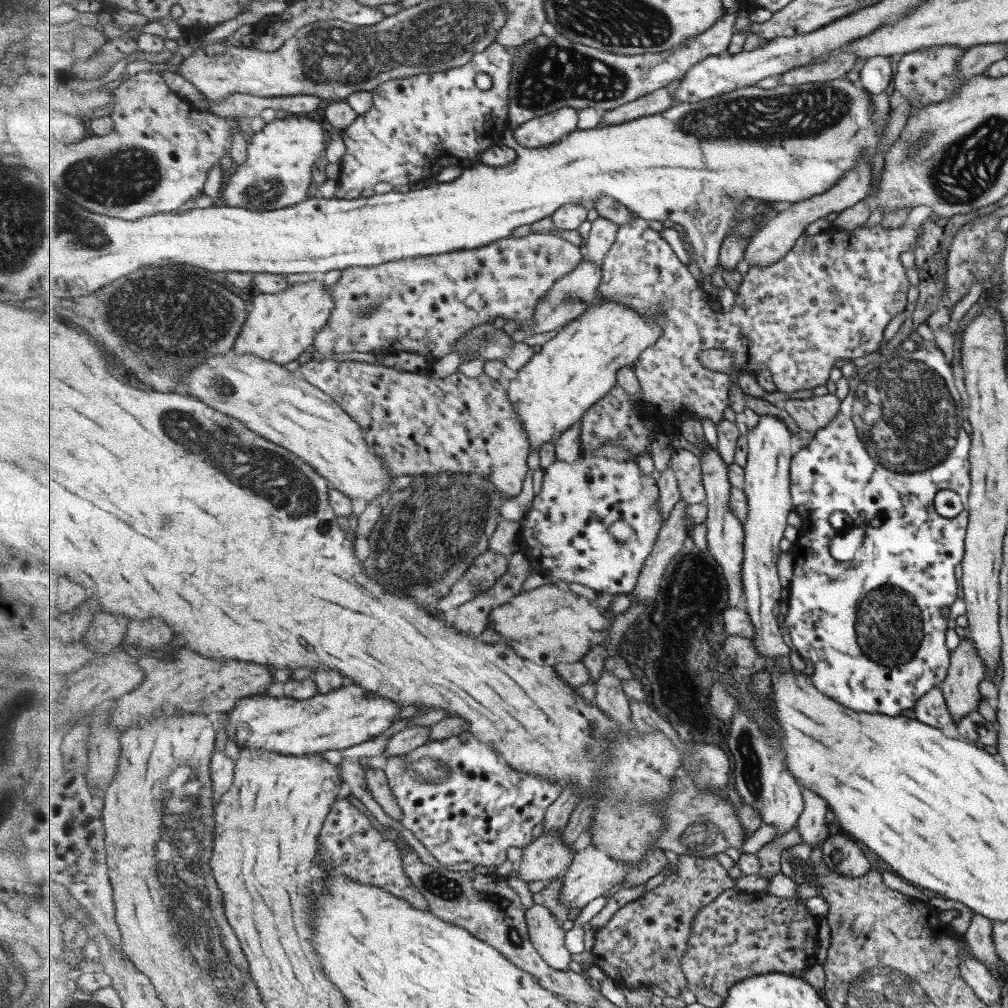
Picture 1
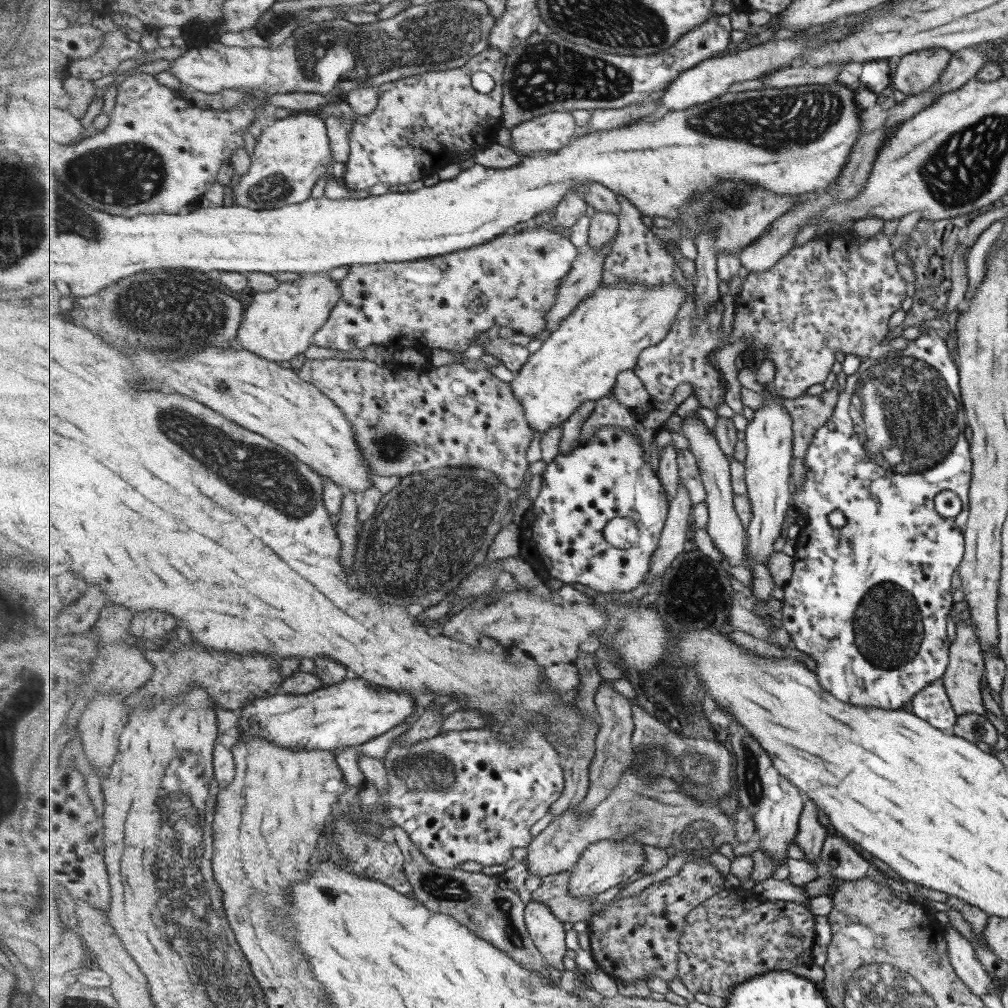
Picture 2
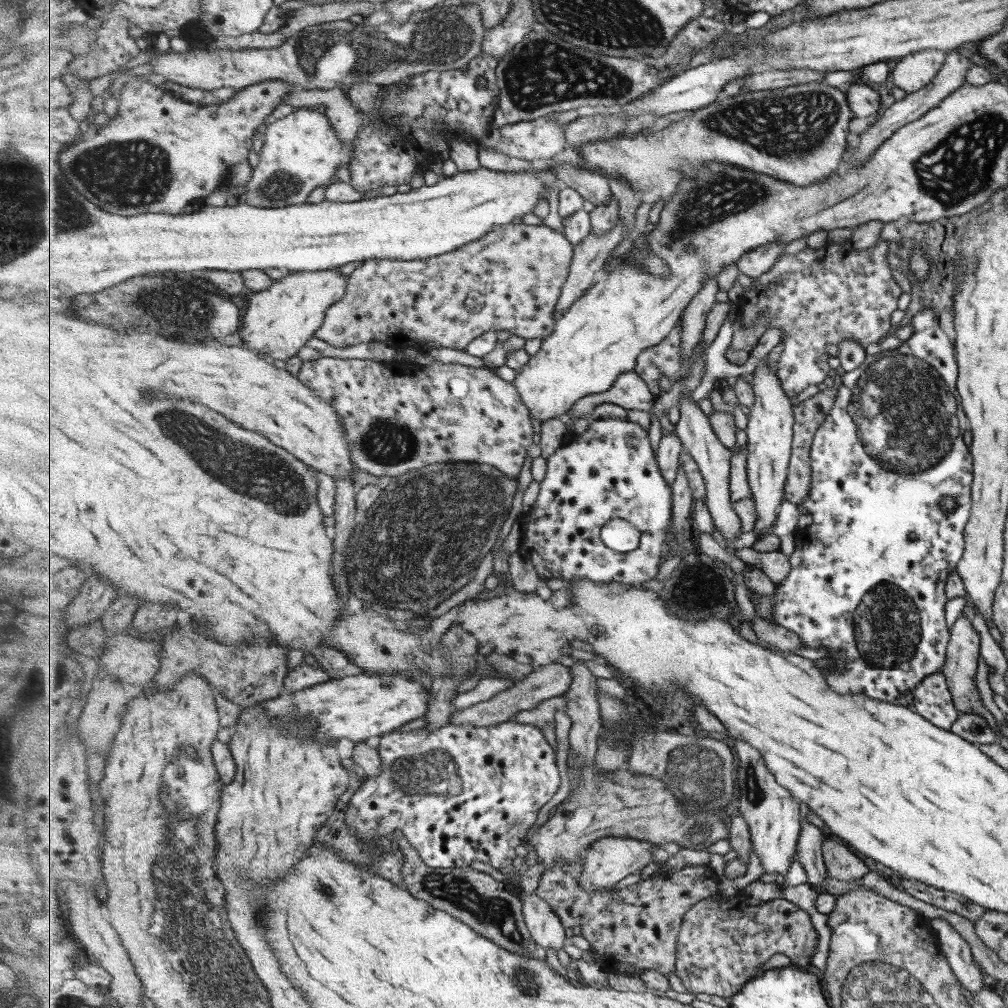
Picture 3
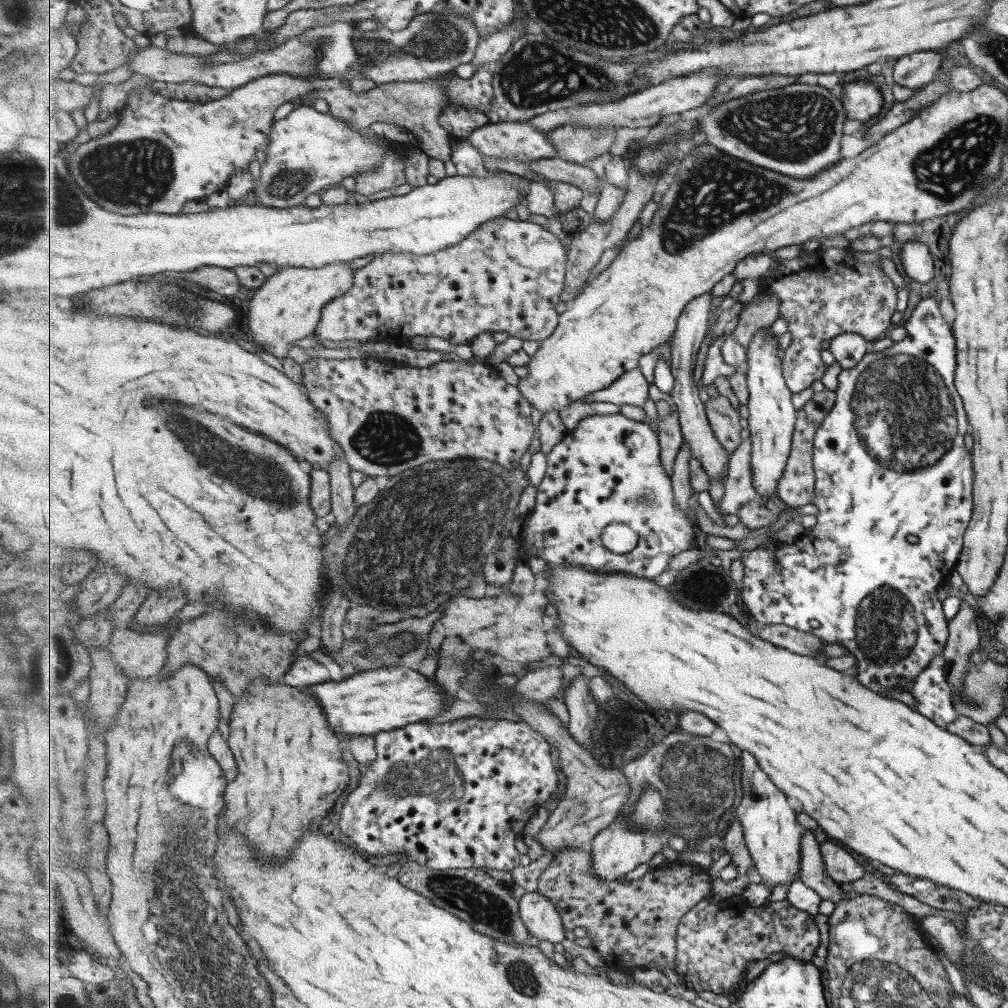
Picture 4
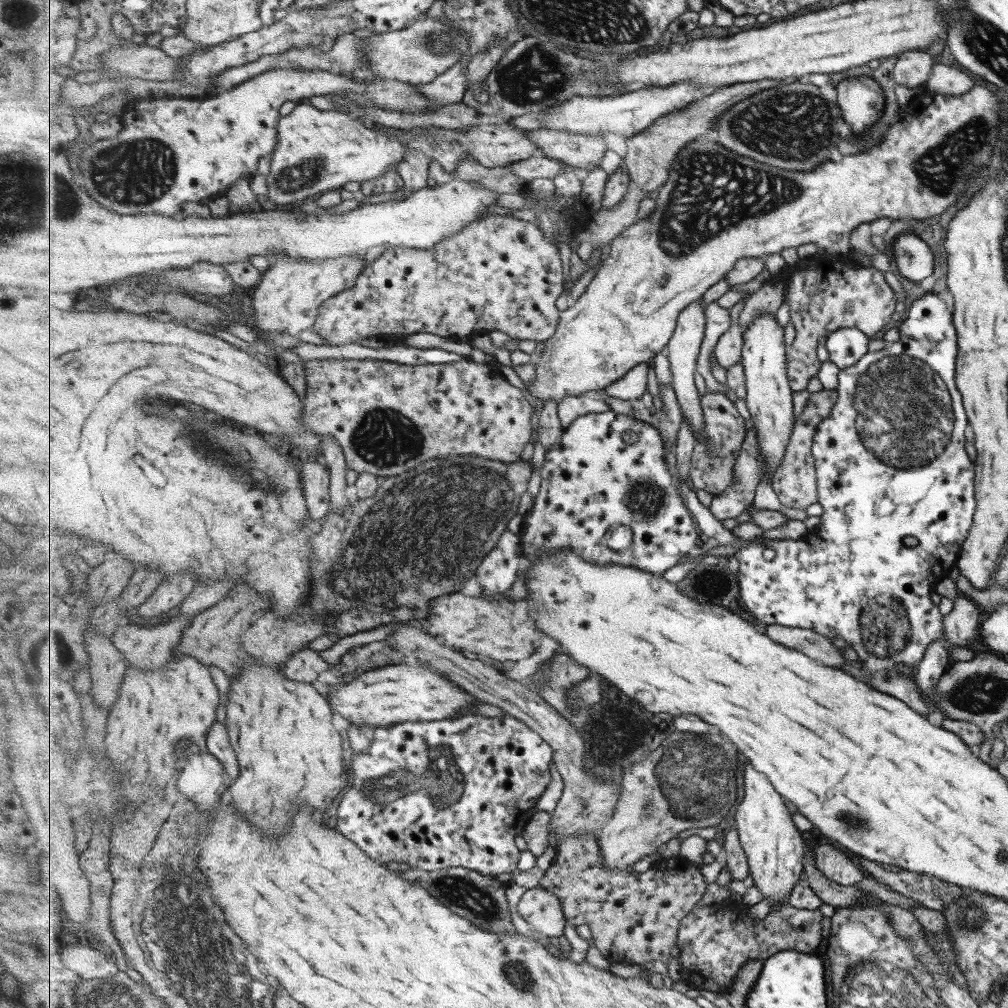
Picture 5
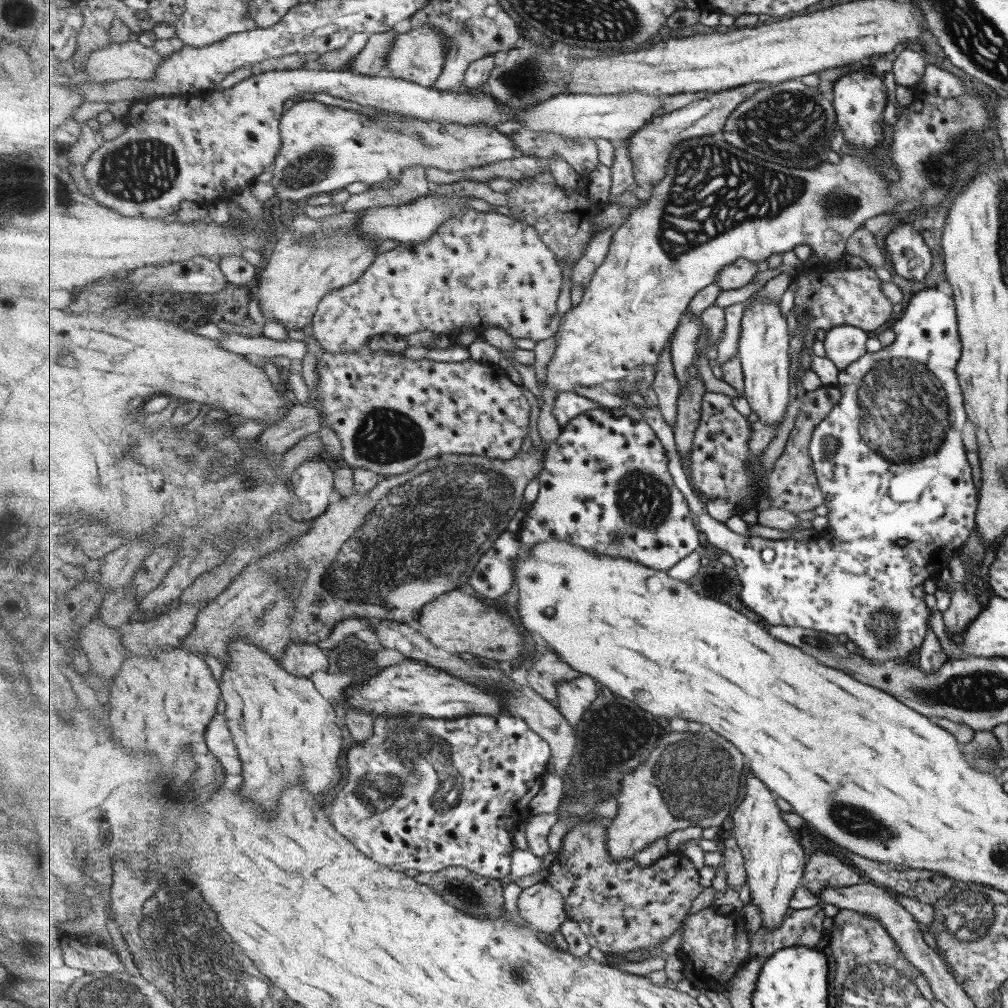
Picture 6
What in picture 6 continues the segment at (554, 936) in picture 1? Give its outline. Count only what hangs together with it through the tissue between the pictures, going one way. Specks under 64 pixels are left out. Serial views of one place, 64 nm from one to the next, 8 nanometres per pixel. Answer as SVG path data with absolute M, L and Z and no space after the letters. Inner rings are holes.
M547 882L523 890L517 900L519 915L527 924L547 936L561 930L569 915L566 912L566 899Z

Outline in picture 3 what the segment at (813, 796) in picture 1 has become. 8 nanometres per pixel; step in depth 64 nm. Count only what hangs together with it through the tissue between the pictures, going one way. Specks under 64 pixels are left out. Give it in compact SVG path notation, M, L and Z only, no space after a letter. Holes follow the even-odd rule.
M801 801L803 830L799 837L798 859L807 869L807 884L812 887L825 887L823 880L827 878L826 868L820 851L822 841L827 836L824 829L807 821L809 807Z

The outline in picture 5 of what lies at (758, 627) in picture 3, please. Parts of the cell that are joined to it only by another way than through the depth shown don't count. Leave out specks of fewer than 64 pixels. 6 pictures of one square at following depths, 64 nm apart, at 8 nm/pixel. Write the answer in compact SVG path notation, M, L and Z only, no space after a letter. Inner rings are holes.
M771 624L767 626L765 635L769 635L775 643L801 651L807 657L814 659L823 666L834 667L843 671L847 663L843 653L839 653L831 645L831 641L812 632L811 629Z

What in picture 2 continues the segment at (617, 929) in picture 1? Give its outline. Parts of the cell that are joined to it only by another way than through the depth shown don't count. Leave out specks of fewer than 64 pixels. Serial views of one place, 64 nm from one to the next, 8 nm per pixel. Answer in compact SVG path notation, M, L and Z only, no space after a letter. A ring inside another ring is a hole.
M703 857L701 861L687 861L676 875L655 882L641 894L614 898L591 913L594 898L581 900L571 896L571 875L573 870L543 877L542 888L532 893L532 899L550 906L561 922L587 922L592 956L607 975L629 982L647 981L649 975L658 975L667 985L680 979L679 954L687 918L699 904L707 902L726 886L725 875Z

